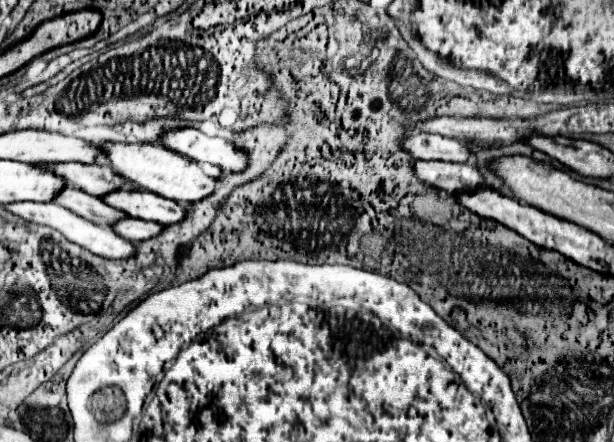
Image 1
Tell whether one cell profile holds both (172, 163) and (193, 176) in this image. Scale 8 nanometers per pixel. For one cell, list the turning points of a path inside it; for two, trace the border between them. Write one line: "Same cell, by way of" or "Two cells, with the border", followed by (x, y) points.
Same cell, by way of (182, 175)

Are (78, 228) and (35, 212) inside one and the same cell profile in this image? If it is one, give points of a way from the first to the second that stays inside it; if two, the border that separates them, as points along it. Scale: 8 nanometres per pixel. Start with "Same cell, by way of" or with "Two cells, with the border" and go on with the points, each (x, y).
Same cell, by way of (57, 217)

